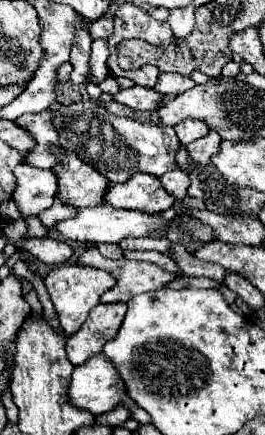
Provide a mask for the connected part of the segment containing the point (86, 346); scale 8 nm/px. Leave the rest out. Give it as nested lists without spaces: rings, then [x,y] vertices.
[[[97,304],[89,318],[83,322],[81,330],[69,336],[67,356],[75,366],[81,366],[87,358],[99,354],[121,328],[127,304]]]

